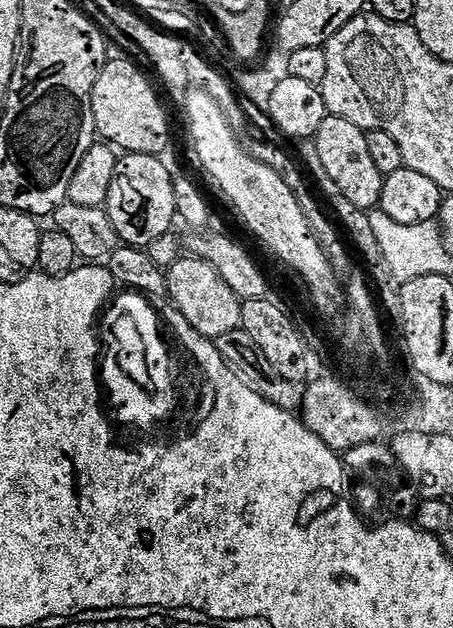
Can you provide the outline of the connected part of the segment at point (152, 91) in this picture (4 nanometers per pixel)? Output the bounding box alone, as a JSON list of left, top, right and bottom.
[90,56,168,157]

